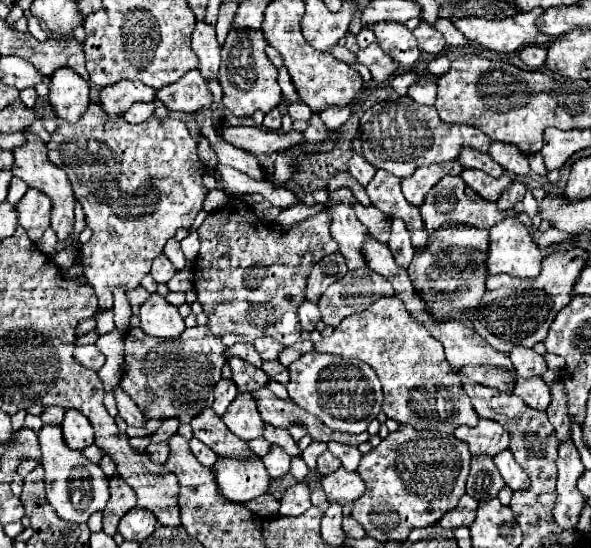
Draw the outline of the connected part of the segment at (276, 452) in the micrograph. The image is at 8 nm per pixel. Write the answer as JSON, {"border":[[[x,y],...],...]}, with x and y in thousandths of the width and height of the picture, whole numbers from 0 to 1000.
{"border":[[[464,810],[457,814],[457,821],[443,836],[443,843],[447,843],[447,850],[450,850],[450,858],[453,858],[453,865],[460,872],[481,869],[487,861],[487,854],[491,854],[491,832],[474,814],[464,814]]]}

